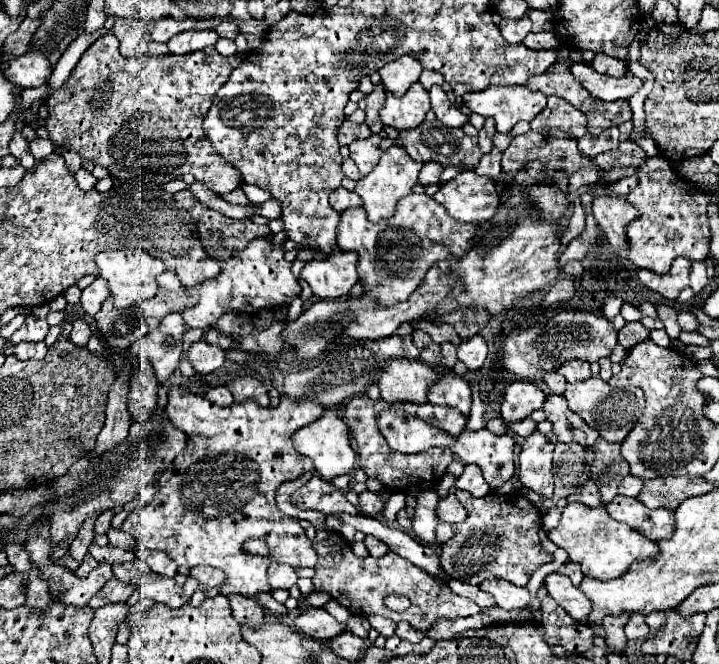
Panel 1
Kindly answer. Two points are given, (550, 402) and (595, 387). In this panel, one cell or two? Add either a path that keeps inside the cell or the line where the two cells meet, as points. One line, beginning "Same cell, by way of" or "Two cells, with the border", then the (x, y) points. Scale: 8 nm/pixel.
Two cells, with the border (563, 395), (567, 400), (567, 405), (576, 414), (579, 414), (580, 418), (590, 428), (597, 430), (601, 437)

